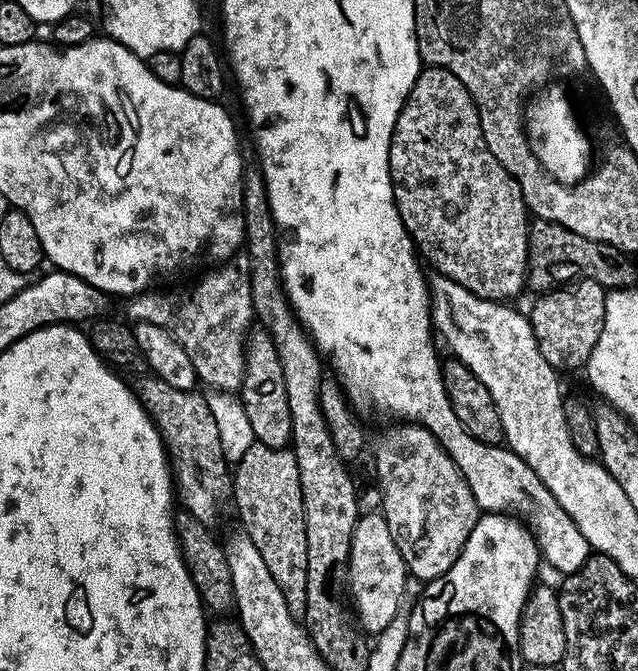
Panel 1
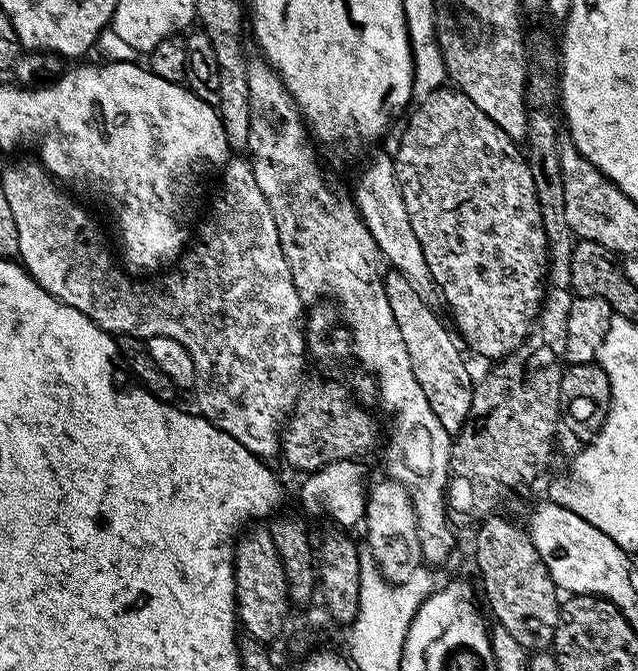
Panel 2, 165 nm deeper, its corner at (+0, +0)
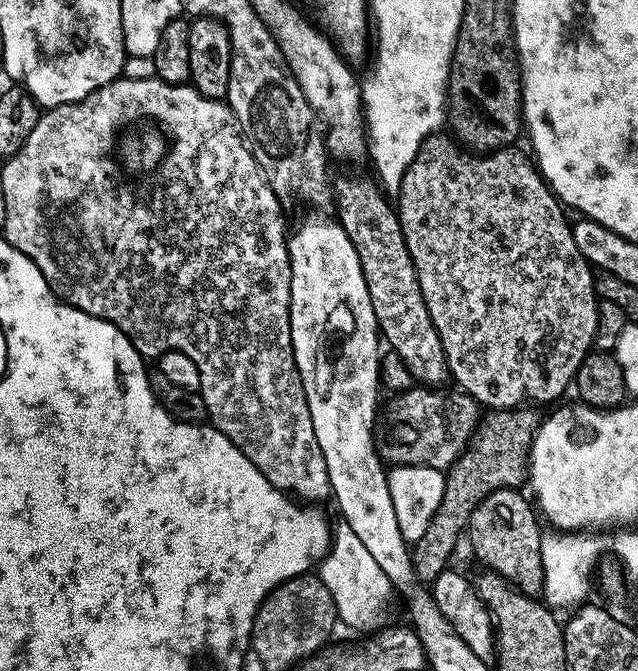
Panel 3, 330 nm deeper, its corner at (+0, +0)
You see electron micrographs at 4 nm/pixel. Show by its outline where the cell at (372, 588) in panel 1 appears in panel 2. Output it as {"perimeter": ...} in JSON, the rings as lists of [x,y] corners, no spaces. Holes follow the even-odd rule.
{"perimeter":[[[381,478],[368,490],[368,505],[364,511],[362,528],[368,531],[366,548],[372,552],[378,570],[391,584],[400,584],[410,578],[414,570],[422,567],[418,522],[414,514],[412,499],[406,488],[397,480]]]}

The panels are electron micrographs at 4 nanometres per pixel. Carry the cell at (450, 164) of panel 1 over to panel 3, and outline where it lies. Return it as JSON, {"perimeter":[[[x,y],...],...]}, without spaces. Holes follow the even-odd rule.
{"perimeter":[[[430,135],[422,142],[414,162],[410,162],[398,193],[400,199],[398,215],[402,234],[406,238],[410,258],[416,267],[426,310],[430,310],[430,318],[442,338],[442,350],[446,354],[451,379],[453,381],[456,379],[455,387],[459,391],[473,396],[477,404],[488,410],[513,409],[521,405],[541,406],[540,404],[548,403],[551,405],[559,401],[561,399],[559,396],[567,388],[569,391],[573,387],[583,360],[593,351],[595,330],[599,322],[594,269],[582,254],[582,250],[578,250],[578,242],[574,242],[572,224],[570,219],[568,220],[569,213],[556,199],[556,195],[540,175],[540,169],[535,163],[527,155],[524,157],[522,153],[515,152],[516,150],[515,147],[509,146],[497,148],[496,151],[487,154],[469,154],[451,135]]]}

